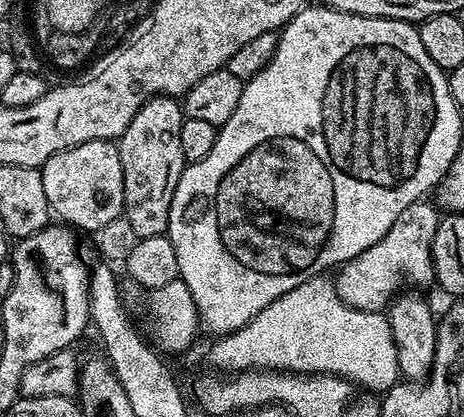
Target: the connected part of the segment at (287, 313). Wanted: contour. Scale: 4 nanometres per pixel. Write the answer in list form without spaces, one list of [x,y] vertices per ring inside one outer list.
[[[319,275],[312,279],[308,279],[304,283],[300,283],[300,287],[292,287],[292,291],[288,291],[284,295],[280,295],[280,299],[268,303],[268,307],[264,307],[264,311],[260,311],[260,315],[256,315],[256,319],[252,319],[244,327],[240,327],[236,331],[219,336],[217,340],[215,340],[218,342],[210,349],[210,361],[215,365],[213,368],[215,370],[226,369],[218,371],[225,371],[230,375],[235,373],[249,373],[251,369],[272,369],[275,373],[331,373],[333,377],[342,377],[355,386],[367,385],[367,387],[370,388],[367,390],[369,390],[371,394],[381,395],[388,392],[390,388],[398,384],[400,380],[398,364],[396,363],[396,343],[392,339],[389,316],[382,311],[369,313],[363,309],[353,309],[351,305],[345,305],[345,303],[338,298],[338,292],[334,286],[334,281],[328,278],[329,276]]]

